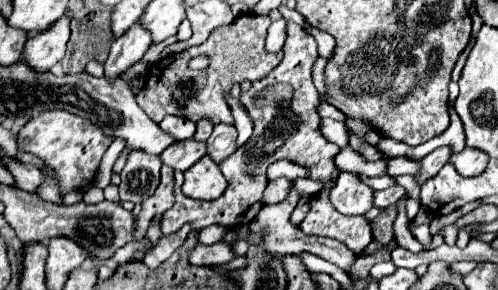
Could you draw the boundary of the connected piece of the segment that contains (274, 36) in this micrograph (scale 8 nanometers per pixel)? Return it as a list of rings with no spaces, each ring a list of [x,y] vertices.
[[[281,18],[281,20],[277,20],[277,22],[273,22],[269,26],[267,44],[265,44],[267,52],[277,52],[277,50],[273,50],[273,46],[279,46],[281,48],[285,44],[285,28],[287,28],[287,20],[285,18]]]

